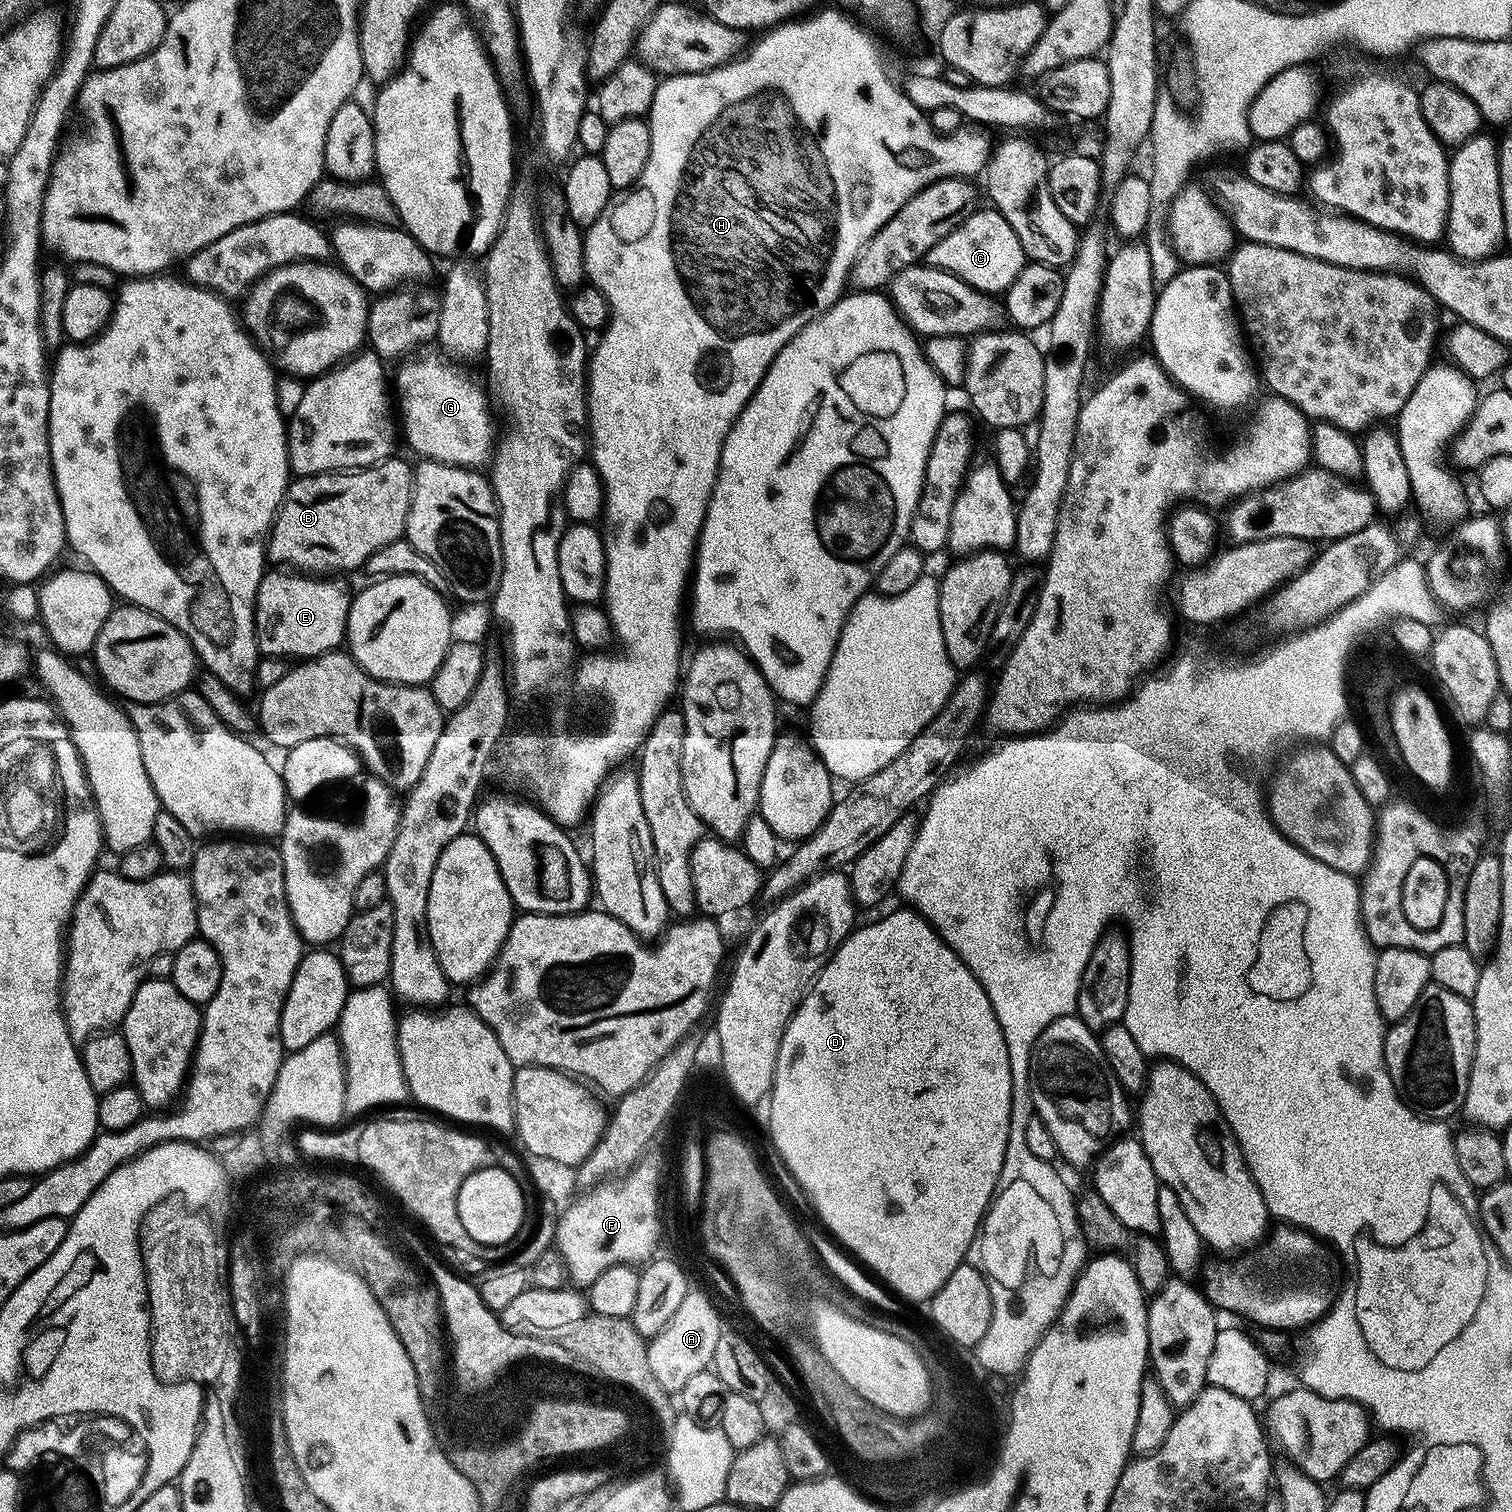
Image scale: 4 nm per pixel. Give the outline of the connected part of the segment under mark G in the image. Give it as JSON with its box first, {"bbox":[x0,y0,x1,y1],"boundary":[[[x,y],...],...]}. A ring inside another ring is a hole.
{"bbox":[394,351,498,470],"boundary":[[[425,351],[423,354],[413,355],[411,358],[403,361],[399,365],[400,368],[396,372],[396,384],[394,380],[394,392],[400,395],[400,408],[398,404],[398,412],[404,415],[404,432],[402,428],[402,436],[408,439],[408,444],[413,448],[414,451],[417,452],[417,457],[423,458],[425,460],[437,460],[438,462],[442,462],[443,464],[457,464],[459,468],[470,468],[473,470],[479,469],[481,466],[479,464],[487,465],[489,461],[491,461],[494,455],[494,445],[498,440],[498,428],[496,432],[496,428],[492,425],[492,416],[488,413],[488,404],[490,405],[490,396],[486,391],[485,385],[483,383],[480,384],[475,380],[474,377],[471,376],[470,373],[466,372],[459,363],[453,362],[447,355],[441,354],[439,351],[436,352],[428,352]]]}

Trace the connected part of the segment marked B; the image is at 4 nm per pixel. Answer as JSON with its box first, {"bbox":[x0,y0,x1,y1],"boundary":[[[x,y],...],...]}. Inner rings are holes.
{"bbox":[266,458,414,574],"boundary":[[[389,458],[371,468],[319,472],[316,476],[296,476],[288,485],[284,501],[266,540],[266,556],[276,566],[291,566],[304,574],[340,574],[343,568],[357,568],[382,546],[401,539],[406,514],[412,501],[414,468],[404,460]]]}

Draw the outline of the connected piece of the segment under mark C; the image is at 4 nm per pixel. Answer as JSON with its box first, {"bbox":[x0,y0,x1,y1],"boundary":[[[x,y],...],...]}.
{"bbox":[926,208,1026,294],"boundary":[[[983,208],[973,212],[958,227],[950,230],[950,234],[946,234],[946,238],[942,238],[938,246],[928,251],[926,260],[931,267],[954,274],[980,292],[1004,294],[1024,269],[1026,257],[1022,242],[1018,242],[1018,234],[1014,234],[1010,222],[1006,222],[1006,218],[1002,218],[1002,214],[995,208]]]}

